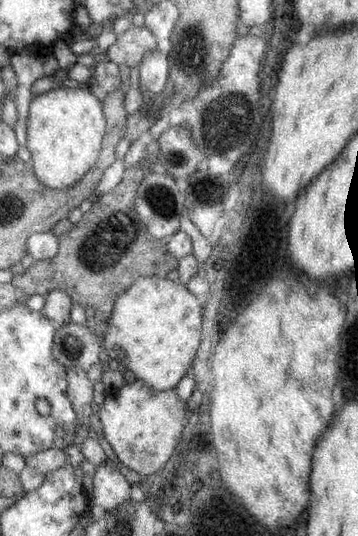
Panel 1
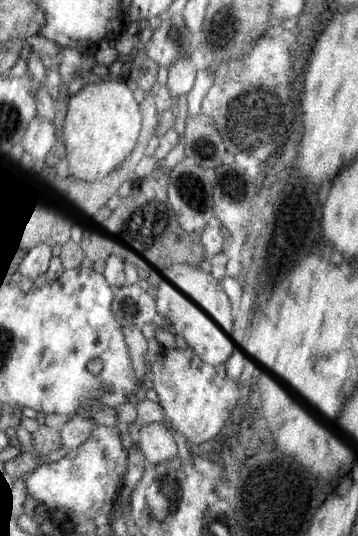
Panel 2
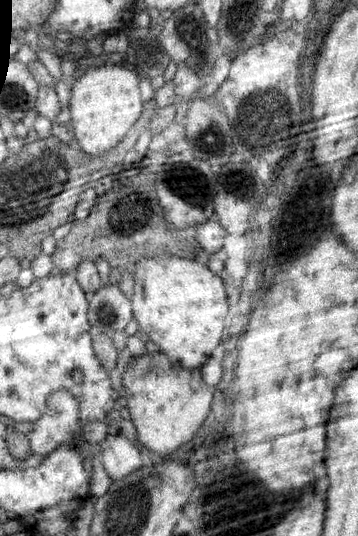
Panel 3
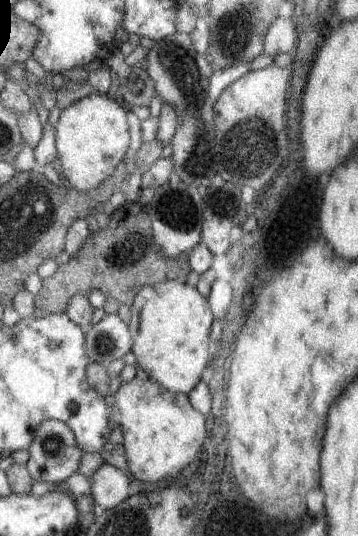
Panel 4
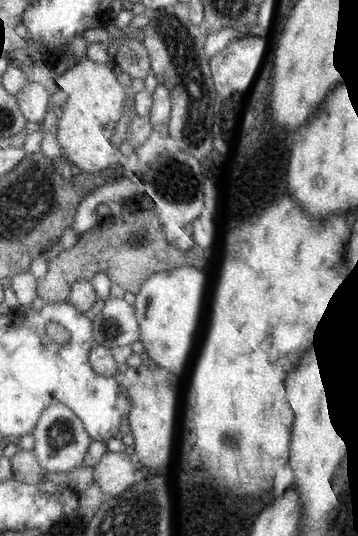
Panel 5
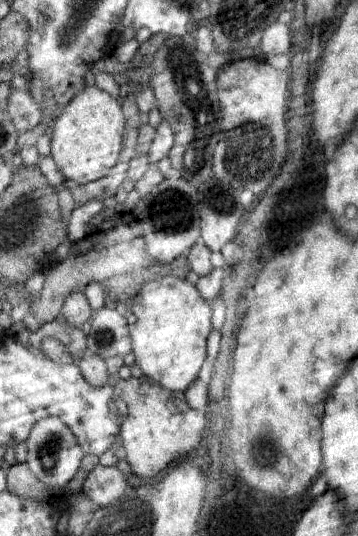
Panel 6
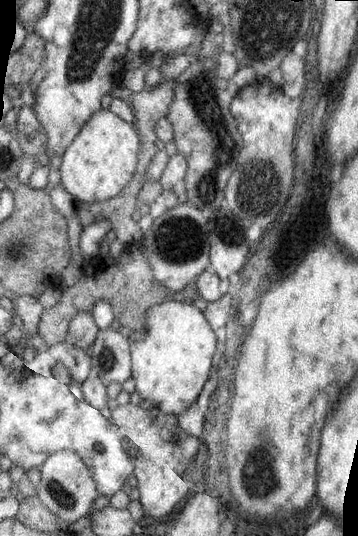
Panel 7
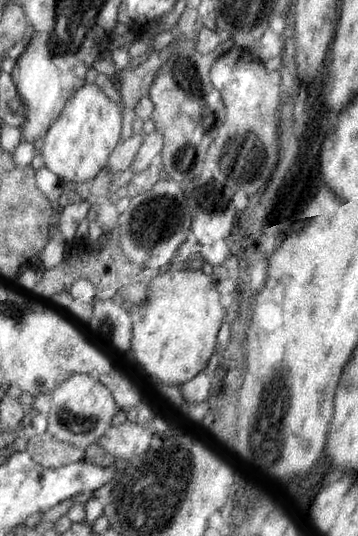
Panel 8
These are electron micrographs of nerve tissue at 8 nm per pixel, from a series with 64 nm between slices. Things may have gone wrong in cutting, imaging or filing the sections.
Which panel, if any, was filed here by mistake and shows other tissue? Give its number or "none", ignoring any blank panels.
none

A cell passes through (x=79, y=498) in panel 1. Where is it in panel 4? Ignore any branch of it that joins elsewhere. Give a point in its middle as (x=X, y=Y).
(x=46, y=525)

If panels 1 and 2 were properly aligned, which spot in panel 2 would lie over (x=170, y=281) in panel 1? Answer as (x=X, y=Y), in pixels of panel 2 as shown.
(x=203, y=273)

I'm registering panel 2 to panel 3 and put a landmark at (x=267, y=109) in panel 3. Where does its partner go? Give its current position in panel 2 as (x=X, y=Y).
(x=255, y=109)

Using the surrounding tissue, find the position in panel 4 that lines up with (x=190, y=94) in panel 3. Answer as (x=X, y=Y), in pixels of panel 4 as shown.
(x=178, y=123)

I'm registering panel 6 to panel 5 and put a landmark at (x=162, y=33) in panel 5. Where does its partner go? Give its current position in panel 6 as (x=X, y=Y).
(x=168, y=63)

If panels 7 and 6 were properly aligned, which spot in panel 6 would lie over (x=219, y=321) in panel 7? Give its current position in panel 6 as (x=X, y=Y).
(x=213, y=295)

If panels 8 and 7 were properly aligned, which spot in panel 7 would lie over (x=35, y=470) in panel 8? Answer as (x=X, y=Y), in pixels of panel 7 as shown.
(x=24, y=533)

